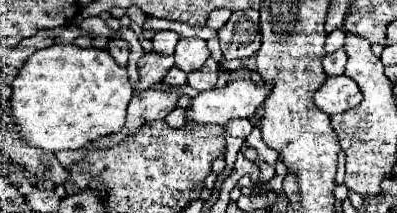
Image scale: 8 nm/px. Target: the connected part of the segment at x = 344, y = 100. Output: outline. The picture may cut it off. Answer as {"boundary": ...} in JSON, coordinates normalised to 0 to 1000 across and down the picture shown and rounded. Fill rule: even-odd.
{"boundary":[[[874,357],[824,366],[824,385],[793,432],[798,507],[834,545],[884,516],[909,469],[914,469],[914,441],[909,441],[904,404]]]}

